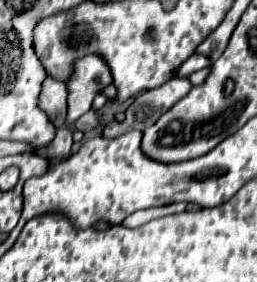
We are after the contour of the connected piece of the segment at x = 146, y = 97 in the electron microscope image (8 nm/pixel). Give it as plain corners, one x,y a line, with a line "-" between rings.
172,78
170,82
154,88
154,90
144,90
140,92
134,102
126,110
126,120
118,124
116,120
108,122
102,126
102,136
118,136
128,130
146,130
148,126
156,124
156,120
172,108
180,98
188,94
192,84
186,78

